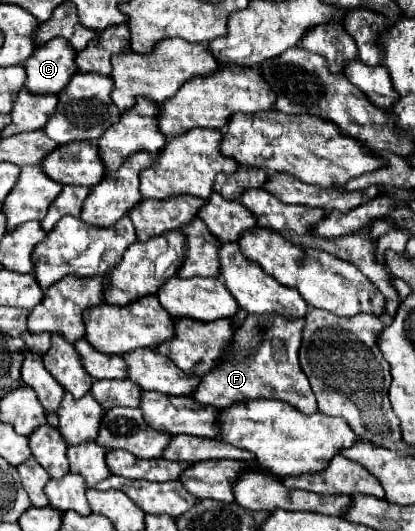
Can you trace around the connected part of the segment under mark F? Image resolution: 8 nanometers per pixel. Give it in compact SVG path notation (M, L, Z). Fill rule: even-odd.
M252 314L246 318L246 324L242 324L242 328L234 334L224 356L216 362L216 366L210 372L198 376L200 382L192 392L192 398L196 402L214 408L228 408L230 404L236 402L268 398L288 402L304 414L316 412L316 398L310 390L306 374L300 370L298 364L298 348L304 318L288 320L282 318L280 314L268 314L266 322L272 324L262 328L260 322L258 324L254 322Z

